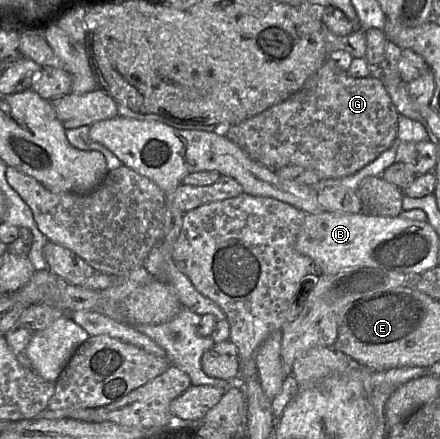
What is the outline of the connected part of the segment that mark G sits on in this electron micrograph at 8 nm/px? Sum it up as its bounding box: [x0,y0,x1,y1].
[225,59,399,179]

